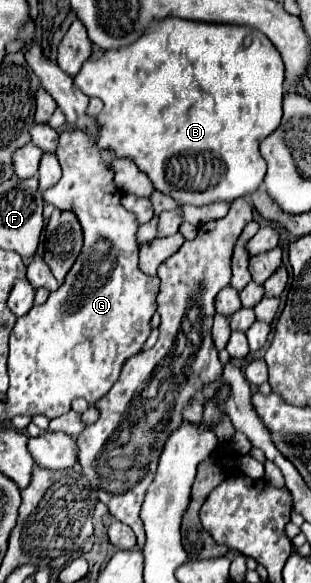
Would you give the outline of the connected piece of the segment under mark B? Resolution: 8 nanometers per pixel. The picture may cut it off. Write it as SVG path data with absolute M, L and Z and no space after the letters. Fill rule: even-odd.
M163 18L155 20L145 28L145 34L121 48L103 50L103 56L93 56L83 64L79 70L75 82L87 96L97 96L103 102L103 110L97 116L97 148L111 150L117 158L129 158L137 164L141 172L147 174L155 190L171 196L177 204L193 204L193 206L205 206L209 202L233 202L239 196L251 194L259 188L259 184L265 178L267 164L259 156L259 142L277 130L281 120L281 102L283 102L283 80L285 80L285 66L281 60L281 54L271 48L271 42L251 26L237 26L237 24L209 24L209 22L193 22L193 20L181 20L181 18Z

